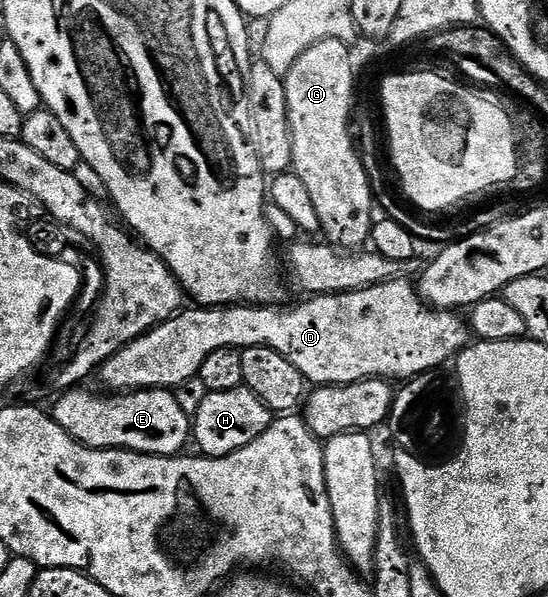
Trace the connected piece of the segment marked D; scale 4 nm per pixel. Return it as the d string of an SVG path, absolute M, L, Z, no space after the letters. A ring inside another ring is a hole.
M406 276L390 278L387 282L381 282L375 286L369 286L363 290L349 290L347 294L320 294L310 296L305 299L299 306L294 306L291 310L282 310L281 305L276 306L255 306L253 304L235 304L232 306L212 306L209 308L189 308L183 309L174 315L173 318L162 322L154 329L148 331L147 334L141 334L136 340L132 340L120 352L113 354L103 366L100 368L102 374L102 382L107 386L105 389L110 392L129 392L132 390L170 390L171 388L182 388L187 385L186 381L197 379L198 369L204 364L204 360L208 360L208 356L212 356L212 352L216 352L220 348L234 348L235 350L244 351L253 346L263 346L264 348L272 348L272 352L280 352L280 356L284 356L284 360L288 360L288 364L292 364L306 379L307 383L319 386L347 386L353 382L363 382L366 378L384 378L387 380L395 380L394 378L402 378L401 380L409 380L415 378L418 374L426 374L429 370L437 370L445 367L445 362L455 354L461 355L467 349L468 343L472 338L472 331L465 317L461 318L461 313L453 310L436 310L432 306L426 305L421 296L419 296L413 281L409 282Z

